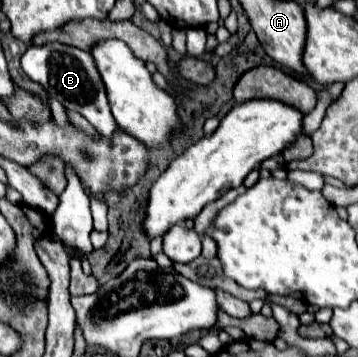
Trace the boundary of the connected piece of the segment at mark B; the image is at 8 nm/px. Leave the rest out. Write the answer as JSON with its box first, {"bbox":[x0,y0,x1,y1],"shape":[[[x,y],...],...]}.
{"bbox":[22,43,116,139],"shape":[[[46,43],[42,47],[28,47],[28,51],[22,55],[22,69],[32,81],[42,83],[48,89],[48,93],[54,99],[58,99],[66,109],[78,111],[82,117],[86,117],[102,137],[110,139],[114,135],[116,123],[110,113],[106,89],[98,75],[94,59],[88,51],[64,43]]]}

